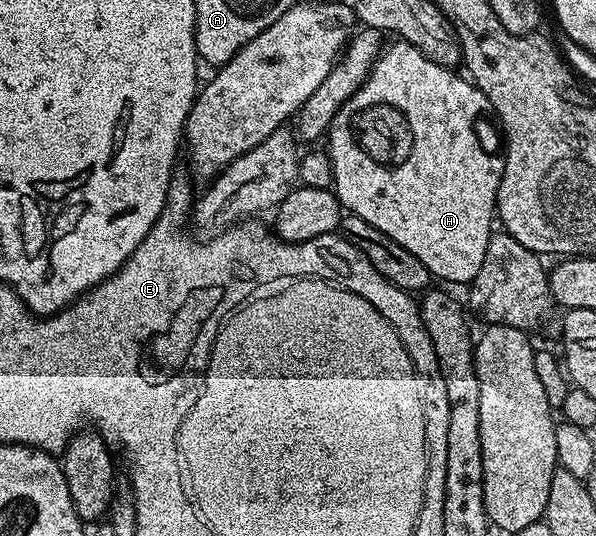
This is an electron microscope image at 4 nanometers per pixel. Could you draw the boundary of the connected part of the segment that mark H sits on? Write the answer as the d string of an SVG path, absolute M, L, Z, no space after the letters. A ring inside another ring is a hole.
M398 39L397 44L393 44L384 49L378 56L373 68L369 71L369 76L355 90L355 94L339 110L339 114L333 120L333 125L327 133L327 151L329 161L333 166L333 188L337 193L337 198L341 202L342 209L346 213L363 218L363 222L371 222L371 226L376 226L378 230L383 230L383 234L395 238L399 246L411 250L423 266L427 266L430 277L446 280L449 284L468 285L479 274L479 266L483 266L483 258L487 254L487 246L495 229L495 213L497 210L497 191L503 178L505 169L504 159L493 152L488 152L481 145L481 140L477 137L477 119L481 116L481 111L486 111L487 101L485 95L478 90L477 85L464 75L456 76L453 68L445 68L439 62L431 62L415 46L411 46L406 40Z

